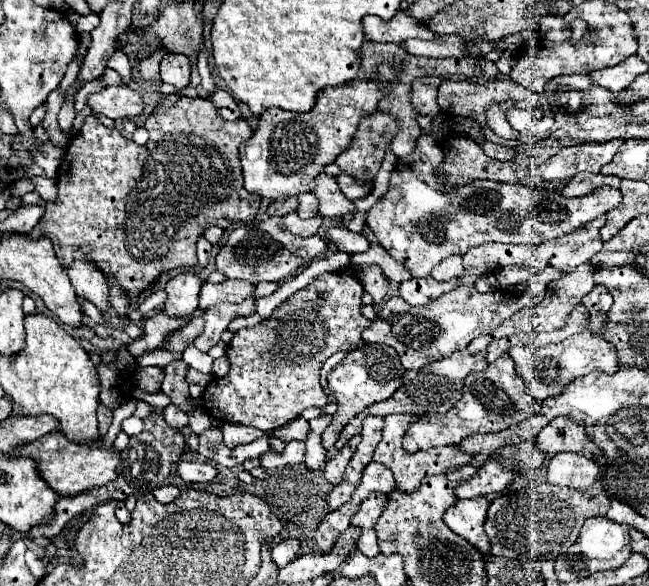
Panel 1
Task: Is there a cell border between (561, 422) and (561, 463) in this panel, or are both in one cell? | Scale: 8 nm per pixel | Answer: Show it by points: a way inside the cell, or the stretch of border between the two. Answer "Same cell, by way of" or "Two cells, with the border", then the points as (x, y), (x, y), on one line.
Two cells, with the border (549, 457), (554, 454), (573, 452), (583, 454), (584, 456), (590, 457), (592, 459)

